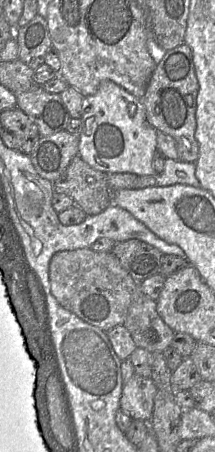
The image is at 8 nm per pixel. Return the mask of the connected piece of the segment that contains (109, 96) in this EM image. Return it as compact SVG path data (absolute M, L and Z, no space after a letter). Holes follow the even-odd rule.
M111 80L102 81L94 95L85 97L85 111L80 120L82 131L79 135L78 155L89 166L106 174L132 173L144 176L156 174L152 161L157 151L157 130L148 123L141 99ZM130 103L136 105L136 112L133 115L130 115L128 110Z

